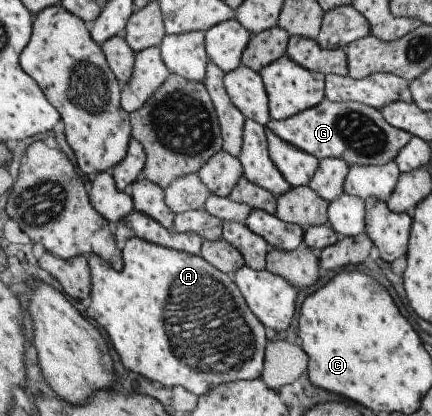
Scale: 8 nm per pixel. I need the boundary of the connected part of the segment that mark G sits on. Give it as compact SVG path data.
M326 98L318 106L292 117L271 119L265 127L285 142L315 155L319 160L344 158L349 165L384 165L394 160L413 136L409 131L390 125L379 109L365 103L333 102Z

